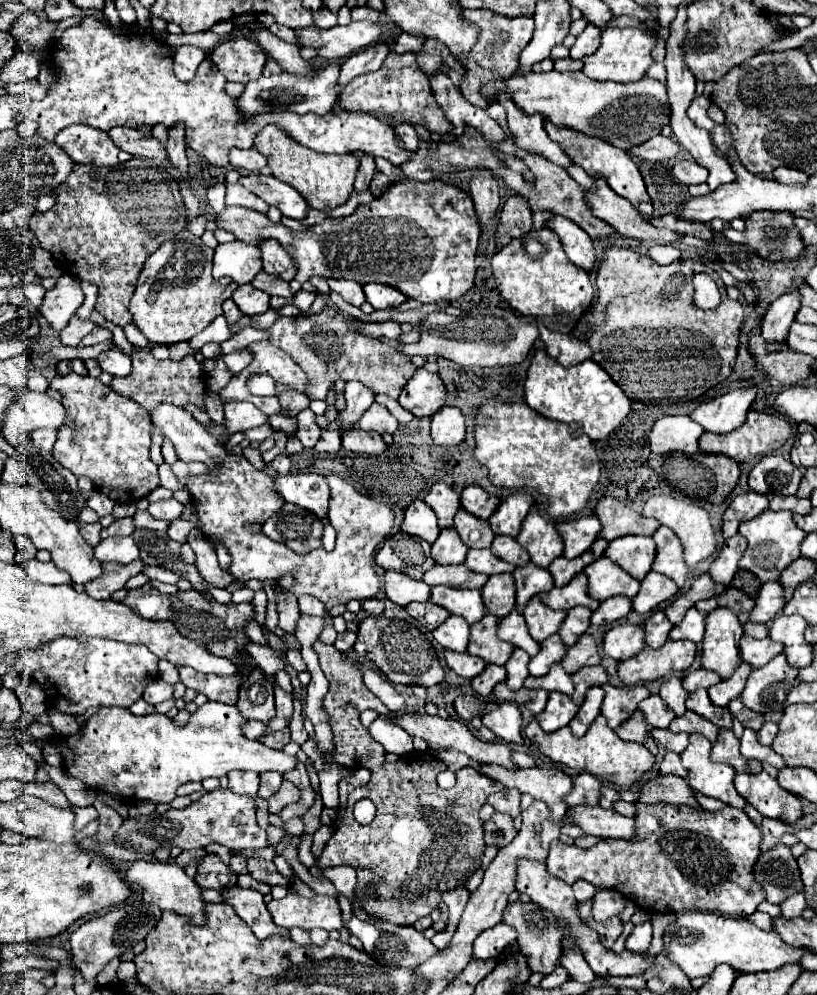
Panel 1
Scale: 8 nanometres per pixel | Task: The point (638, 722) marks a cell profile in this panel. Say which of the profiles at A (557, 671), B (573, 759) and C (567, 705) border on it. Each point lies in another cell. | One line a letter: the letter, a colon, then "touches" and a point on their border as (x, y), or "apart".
A: apart
B: touches (634, 742)
C: apart

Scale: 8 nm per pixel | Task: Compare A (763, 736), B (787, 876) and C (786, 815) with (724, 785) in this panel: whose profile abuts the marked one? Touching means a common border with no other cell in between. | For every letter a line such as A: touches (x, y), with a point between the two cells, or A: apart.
A: apart
B: apart
C: touches (736, 790)

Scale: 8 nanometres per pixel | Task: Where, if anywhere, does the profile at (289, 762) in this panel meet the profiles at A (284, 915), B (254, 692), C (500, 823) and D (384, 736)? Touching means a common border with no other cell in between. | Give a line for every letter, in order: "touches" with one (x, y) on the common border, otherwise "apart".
A: apart
B: touches (240, 712)
C: apart
D: apart

